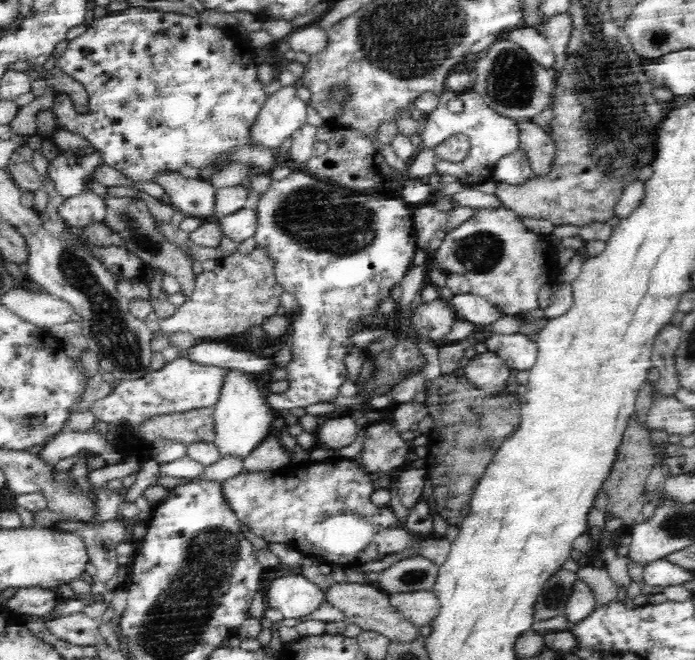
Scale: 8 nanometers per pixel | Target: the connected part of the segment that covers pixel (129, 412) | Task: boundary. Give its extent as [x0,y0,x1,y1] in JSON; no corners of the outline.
[89,356,230,458]

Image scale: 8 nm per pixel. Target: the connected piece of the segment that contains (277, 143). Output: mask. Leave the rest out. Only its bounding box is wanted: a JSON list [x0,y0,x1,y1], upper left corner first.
[250,84,308,150]

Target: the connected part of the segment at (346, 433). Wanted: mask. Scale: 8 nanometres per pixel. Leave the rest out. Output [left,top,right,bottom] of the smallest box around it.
[315,411,360,455]

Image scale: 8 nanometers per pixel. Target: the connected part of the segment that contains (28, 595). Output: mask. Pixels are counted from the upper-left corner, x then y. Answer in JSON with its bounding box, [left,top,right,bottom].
[3,587,61,617]

